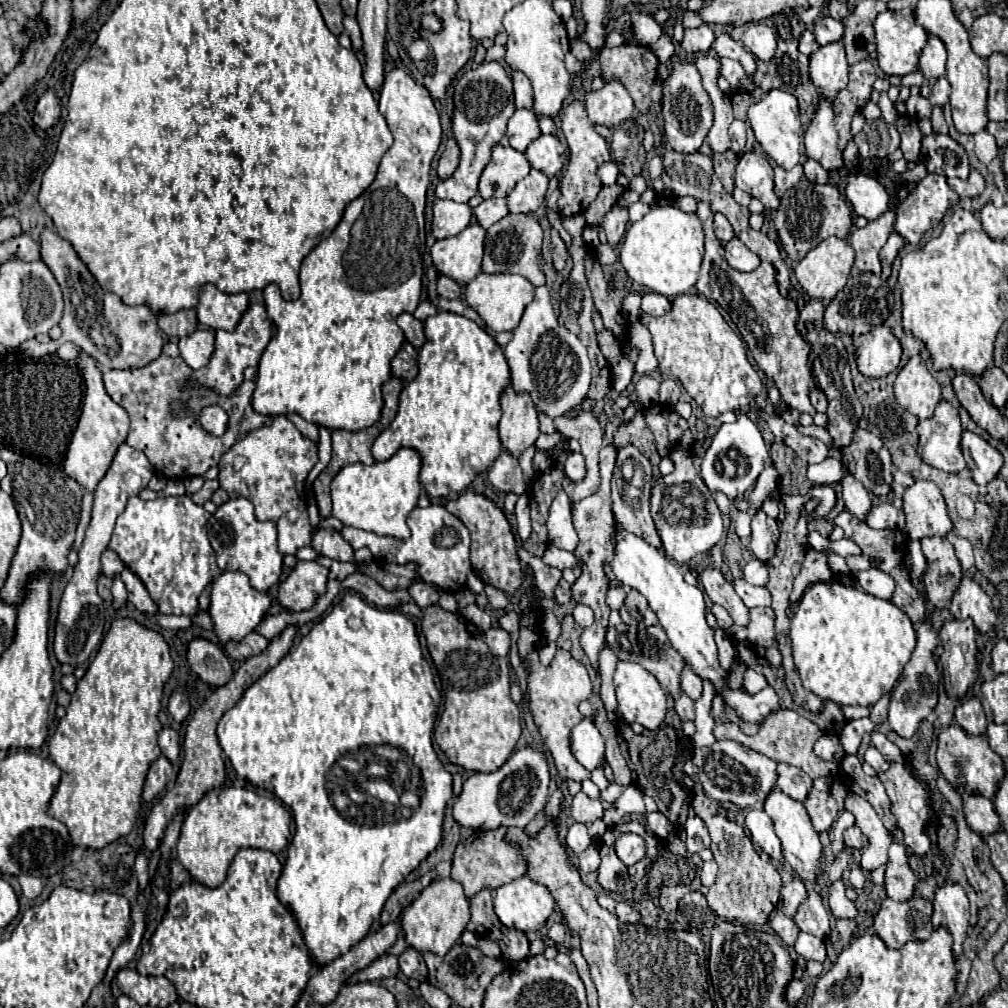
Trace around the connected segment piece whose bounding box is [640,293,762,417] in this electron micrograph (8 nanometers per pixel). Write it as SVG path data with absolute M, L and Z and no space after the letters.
M678 295L670 313L662 317L642 315L640 319L652 333L660 371L670 379L678 379L706 417L746 409L762 391L762 381L746 359L746 343L706 297Z

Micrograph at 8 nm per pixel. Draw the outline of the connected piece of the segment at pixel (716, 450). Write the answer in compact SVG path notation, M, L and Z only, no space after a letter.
M740 413L734 423L724 423L712 437L712 443L702 459L700 475L710 491L722 491L728 499L742 497L748 489L754 487L758 475L762 473L768 459L768 447L762 439L760 429L748 419L748 415Z

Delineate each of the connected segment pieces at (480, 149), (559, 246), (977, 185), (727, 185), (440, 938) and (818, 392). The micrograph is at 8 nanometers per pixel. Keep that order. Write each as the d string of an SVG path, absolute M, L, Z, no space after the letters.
M496 61L482 63L482 65L466 71L460 77L460 81L456 81L452 129L454 129L454 137L460 145L462 157L460 157L460 165L454 171L454 175L444 179L442 183L438 183L438 187L436 187L438 199L468 203L478 193L480 173L484 171L484 167L490 161L492 147L504 137L506 123L512 113L514 113L512 81L500 63L496 63Z
M552 229L552 259L554 259L554 269L556 271L562 271L569 257L568 249L566 249L564 241L560 239L558 231Z
M976 169L970 171L968 179L958 179L958 177L948 179L948 185L960 197L976 197L976 195L980 195L984 191L984 179L982 179L982 175Z
M724 151L724 153L714 153L712 159L714 159L714 173L722 181L724 189L728 193L732 193L732 189L734 189L734 169L736 169L738 155L734 151Z
M438 879L432 881L404 911L402 915L402 929L404 937L416 951L432 951L436 955L446 955L454 943L458 943L462 931L470 921L470 903L464 895L460 883L452 879Z
M814 387L814 389L810 391L810 401L812 401L812 405L814 405L814 409L816 409L818 413L826 413L828 399L826 399L826 395L824 395L824 391L822 391L822 389Z

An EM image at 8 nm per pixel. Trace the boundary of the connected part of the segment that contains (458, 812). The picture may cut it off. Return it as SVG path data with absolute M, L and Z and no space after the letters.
M522 747L518 751L514 751L510 755L510 759L494 773L474 773L472 777L468 777L464 781L464 789L460 793L460 797L454 803L452 815L456 819L456 823L464 825L464 827L472 827L472 829L496 829L500 825L506 827L524 827L526 823L530 823L534 819L534 815L538 811L544 809L546 801L548 801L548 783L550 783L550 771L548 771L548 763L544 753L532 749L532 747Z

